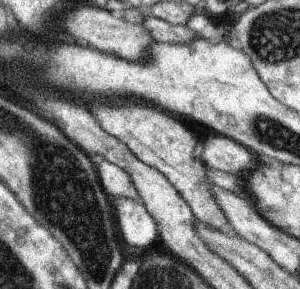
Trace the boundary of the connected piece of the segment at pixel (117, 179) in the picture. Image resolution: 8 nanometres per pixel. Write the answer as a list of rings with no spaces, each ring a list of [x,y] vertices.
[[[104,159],[98,165],[98,170],[101,175],[101,184],[105,190],[108,190],[108,197],[113,197],[114,200],[119,197],[142,200],[133,177],[127,169]]]

